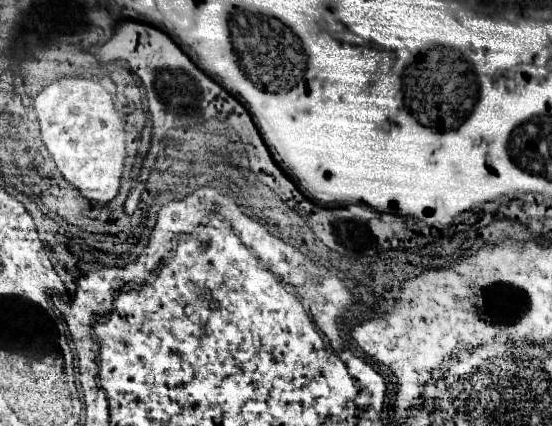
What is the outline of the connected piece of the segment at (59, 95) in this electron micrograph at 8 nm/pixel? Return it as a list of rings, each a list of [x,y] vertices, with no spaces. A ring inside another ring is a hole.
[[[64,77],[46,85],[34,99],[38,113],[42,141],[48,147],[62,177],[80,191],[88,201],[104,207],[120,191],[124,159],[126,159],[126,131],[114,109],[112,95],[92,79]]]

